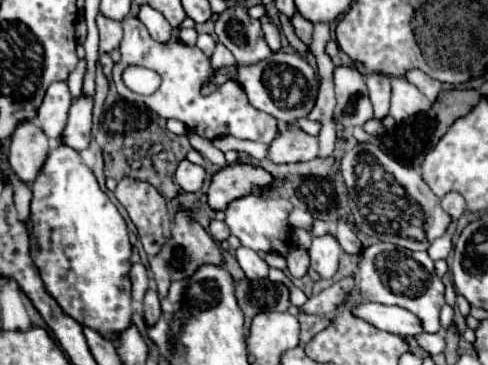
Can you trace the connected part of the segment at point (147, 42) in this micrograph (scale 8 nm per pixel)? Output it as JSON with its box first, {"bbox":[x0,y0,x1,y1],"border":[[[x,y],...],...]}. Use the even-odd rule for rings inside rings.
{"bbox":[113,17,277,145],"border":[[[125,17],[123,23],[123,41],[119,45],[121,49],[121,61],[115,63],[113,67],[113,83],[119,91],[119,95],[123,95],[129,101],[141,101],[147,107],[151,107],[157,115],[165,117],[165,119],[179,119],[183,121],[191,131],[195,131],[197,135],[205,137],[205,139],[217,139],[221,135],[233,135],[237,139],[249,139],[249,141],[259,141],[269,145],[275,135],[277,135],[277,121],[275,117],[255,109],[245,91],[233,81],[225,81],[221,87],[213,89],[211,93],[203,93],[203,85],[207,83],[207,79],[211,77],[211,65],[209,59],[201,53],[199,47],[187,47],[179,41],[173,41],[169,45],[159,43],[155,39],[151,39],[149,31],[145,29],[145,25],[137,19],[137,17]],[[127,65],[143,65],[149,67],[153,71],[157,71],[161,75],[161,87],[153,93],[153,95],[139,95],[133,93],[131,89],[125,87],[121,73]]]}

